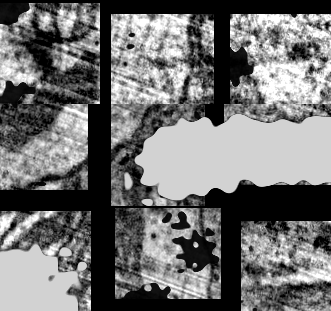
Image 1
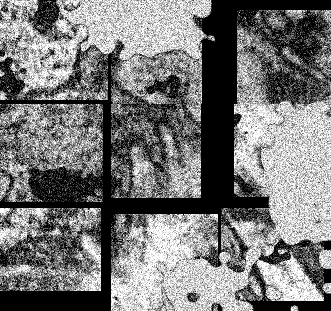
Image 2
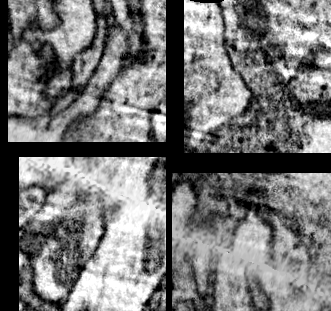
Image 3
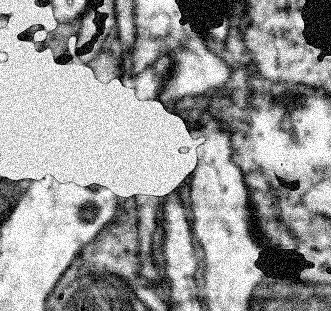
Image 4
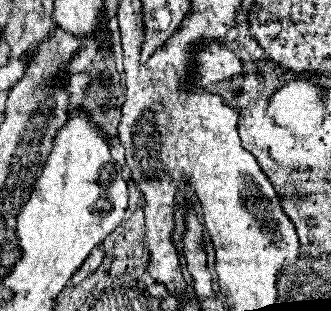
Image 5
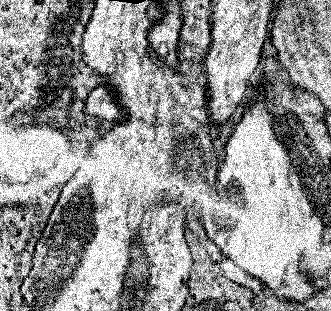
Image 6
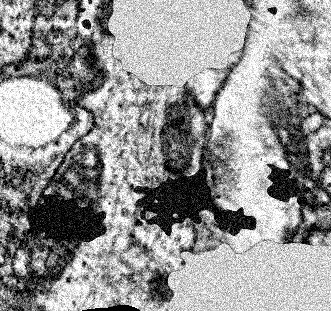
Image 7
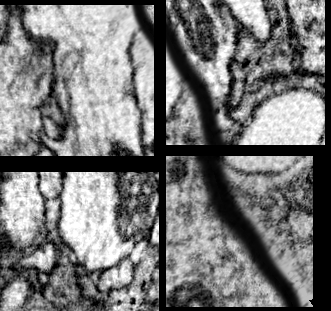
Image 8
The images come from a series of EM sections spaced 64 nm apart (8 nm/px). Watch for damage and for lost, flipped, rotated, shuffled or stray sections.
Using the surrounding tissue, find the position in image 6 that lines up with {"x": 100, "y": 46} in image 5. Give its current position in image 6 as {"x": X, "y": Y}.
{"x": 229, "y": 70}

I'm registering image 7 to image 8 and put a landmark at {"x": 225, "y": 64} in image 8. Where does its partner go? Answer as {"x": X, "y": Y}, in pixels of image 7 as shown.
{"x": 84, "y": 49}

